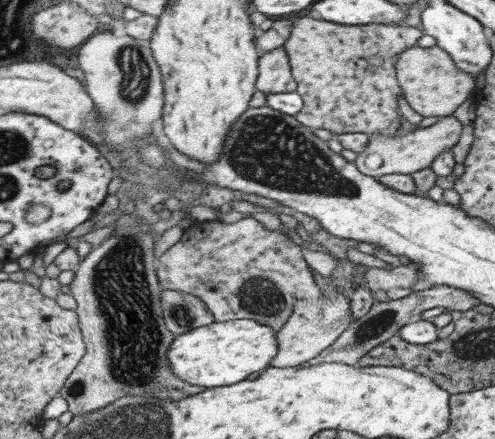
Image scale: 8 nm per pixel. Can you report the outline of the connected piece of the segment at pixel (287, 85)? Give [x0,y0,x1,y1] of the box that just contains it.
[257,46,298,96]

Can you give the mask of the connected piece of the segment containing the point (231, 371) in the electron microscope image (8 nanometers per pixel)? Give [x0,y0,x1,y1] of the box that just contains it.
[169,319,279,389]

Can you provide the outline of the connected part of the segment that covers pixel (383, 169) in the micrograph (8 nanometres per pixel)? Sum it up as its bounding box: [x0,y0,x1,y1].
[353,115,461,177]

